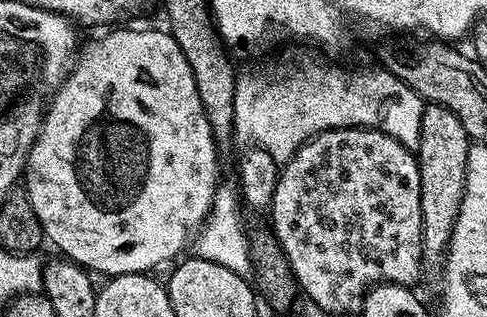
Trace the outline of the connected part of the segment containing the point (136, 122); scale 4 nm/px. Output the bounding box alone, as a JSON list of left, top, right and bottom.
[22,29,222,276]

